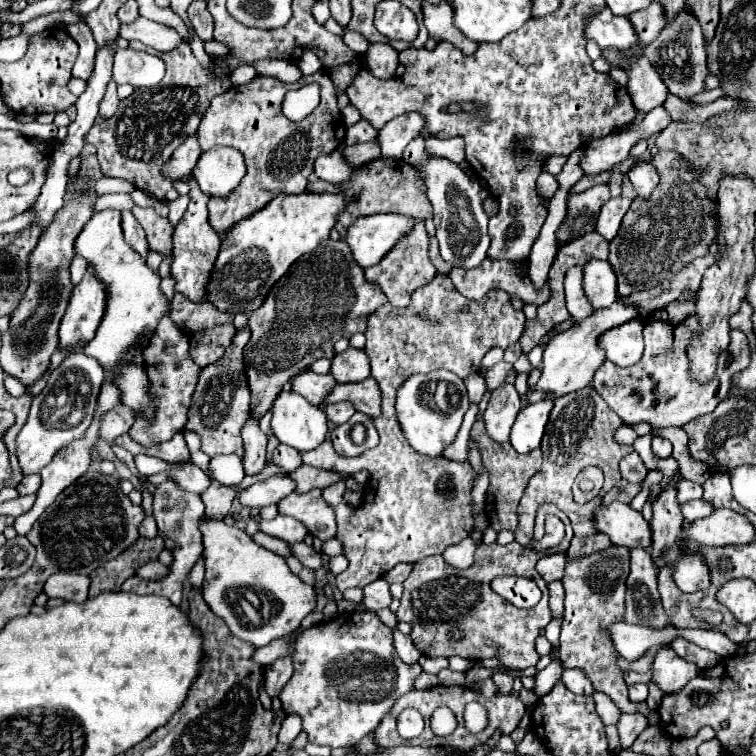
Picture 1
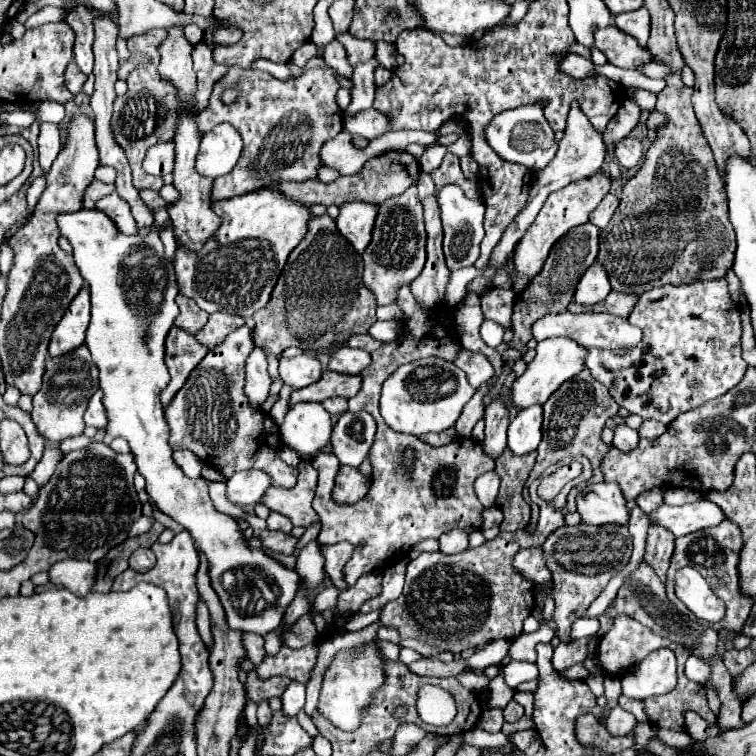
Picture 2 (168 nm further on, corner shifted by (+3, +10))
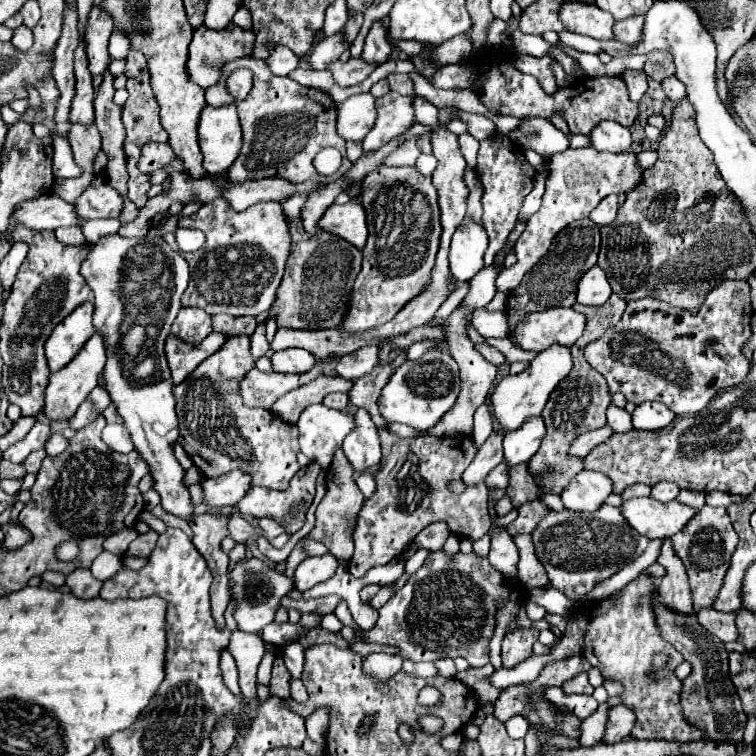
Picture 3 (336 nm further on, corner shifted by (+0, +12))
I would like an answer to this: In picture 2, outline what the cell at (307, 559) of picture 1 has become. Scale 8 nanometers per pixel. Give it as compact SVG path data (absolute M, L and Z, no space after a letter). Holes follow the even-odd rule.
M264 530L260 534L260 538L262 538L266 548L282 552L282 554L294 554L294 550L298 546L298 538L296 536L284 534L284 532L278 532L278 530Z

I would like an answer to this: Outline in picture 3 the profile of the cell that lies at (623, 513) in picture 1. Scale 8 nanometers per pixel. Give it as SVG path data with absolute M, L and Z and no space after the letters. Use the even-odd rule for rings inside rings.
M581 470L559 494L565 508L575 512L595 512L611 494L613 482L603 472Z

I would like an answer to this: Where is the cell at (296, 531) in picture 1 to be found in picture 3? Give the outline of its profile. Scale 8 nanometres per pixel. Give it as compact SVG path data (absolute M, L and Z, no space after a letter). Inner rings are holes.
M261 518L261 520L259 520L259 528L261 528L261 532L263 532L263 538L267 538L267 540L273 540L273 538L277 538L279 534L283 534L283 526L281 526L281 524L275 524L275 520Z

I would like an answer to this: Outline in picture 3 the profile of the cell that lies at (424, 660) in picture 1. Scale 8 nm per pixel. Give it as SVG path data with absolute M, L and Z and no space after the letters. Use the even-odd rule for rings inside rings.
M451 658L435 660L435 668L437 668L437 674L441 674L441 676L455 676L455 674L457 674L455 664L453 664Z

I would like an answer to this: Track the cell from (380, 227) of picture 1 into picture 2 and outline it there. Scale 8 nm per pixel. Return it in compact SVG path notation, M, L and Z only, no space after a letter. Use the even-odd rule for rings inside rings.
M350 202L340 206L340 216L336 218L336 226L340 234L356 248L356 252L364 252L372 240L372 228L376 222L376 206L366 202Z

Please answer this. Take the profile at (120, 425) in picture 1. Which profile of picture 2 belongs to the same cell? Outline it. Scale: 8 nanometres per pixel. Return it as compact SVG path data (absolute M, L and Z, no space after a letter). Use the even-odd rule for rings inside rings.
M96 390L94 396L90 398L84 420L86 420L86 426L96 426L96 428L102 428L102 430L108 428L108 416L106 416L106 410L104 410L104 404L102 404L102 390Z

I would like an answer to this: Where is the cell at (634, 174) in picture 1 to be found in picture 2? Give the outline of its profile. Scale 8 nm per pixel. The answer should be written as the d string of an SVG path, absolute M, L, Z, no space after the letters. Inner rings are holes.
M628 136L628 138L624 138L624 140L620 140L620 142L616 144L616 160L618 160L618 164L620 164L622 168L626 168L626 170L636 168L636 166L640 164L642 156L644 156L642 144L640 144L640 140L636 140L636 138L630 138L630 136Z

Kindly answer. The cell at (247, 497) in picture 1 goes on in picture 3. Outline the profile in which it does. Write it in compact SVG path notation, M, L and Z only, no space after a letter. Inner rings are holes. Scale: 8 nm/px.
M227 472L219 478L207 478L201 482L203 502L211 508L235 506L243 498L247 488L251 488L251 476L243 472Z

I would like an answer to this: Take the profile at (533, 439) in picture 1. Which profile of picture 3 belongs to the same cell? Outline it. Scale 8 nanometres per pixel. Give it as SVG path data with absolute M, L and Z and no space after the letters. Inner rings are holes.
M541 416L527 420L527 424L519 428L519 432L507 432L503 436L503 452L507 466L529 462L537 452L543 436L545 436L545 424Z

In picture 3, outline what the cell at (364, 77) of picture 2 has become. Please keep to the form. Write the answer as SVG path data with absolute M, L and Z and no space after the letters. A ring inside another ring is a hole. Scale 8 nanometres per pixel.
M375 20L369 34L367 34L367 38L365 38L365 48L363 48L363 54L361 54L361 58L365 62L381 64L389 58L391 44L387 44L385 34L387 34L387 28L379 20Z

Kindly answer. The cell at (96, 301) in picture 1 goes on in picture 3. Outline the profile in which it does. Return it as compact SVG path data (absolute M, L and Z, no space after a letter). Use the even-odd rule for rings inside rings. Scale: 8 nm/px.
M81 304L67 320L59 322L45 344L45 356L51 372L61 370L67 362L75 358L79 348L95 334L93 328L93 304Z

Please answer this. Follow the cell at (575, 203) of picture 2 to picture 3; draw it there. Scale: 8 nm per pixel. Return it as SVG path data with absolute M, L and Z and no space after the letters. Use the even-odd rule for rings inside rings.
M567 148L565 152L559 152L551 156L549 160L549 176L547 176L547 190L543 194L543 206L541 210L529 218L523 234L517 240L515 254L517 264L513 268L505 268L497 278L497 290L509 292L519 284L519 280L525 276L525 272L539 262L539 256L547 252L551 246L551 240L557 236L557 232L571 224L573 220L587 218L589 212L609 194L621 194L637 188L643 182L643 168L637 164L637 156L633 152L619 152L619 154L607 154L599 152L595 148Z

